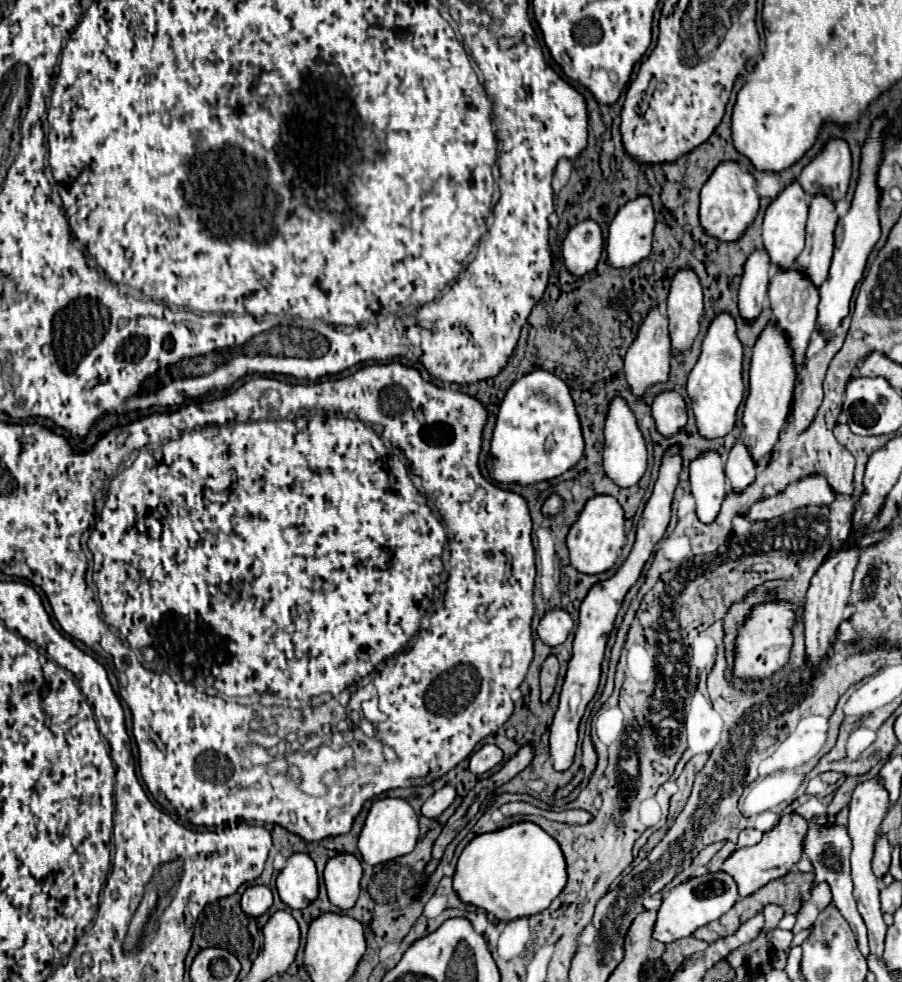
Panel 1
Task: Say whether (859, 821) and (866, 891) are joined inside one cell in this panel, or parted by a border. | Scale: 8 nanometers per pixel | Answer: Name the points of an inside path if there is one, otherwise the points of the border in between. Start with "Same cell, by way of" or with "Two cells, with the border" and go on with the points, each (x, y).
Same cell, by way of (862, 855)

